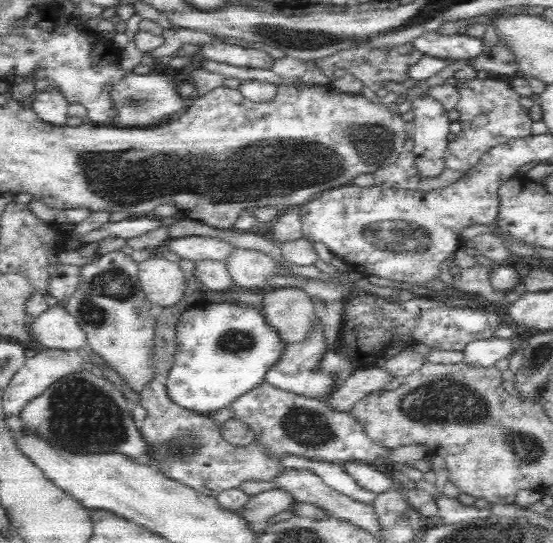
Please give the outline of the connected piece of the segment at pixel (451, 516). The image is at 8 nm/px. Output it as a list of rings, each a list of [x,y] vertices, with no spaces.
[[[443,493],[435,498],[438,506],[437,519],[444,524],[468,523],[472,520],[487,520],[491,514],[491,507],[476,508],[460,504],[456,498],[448,498]]]

